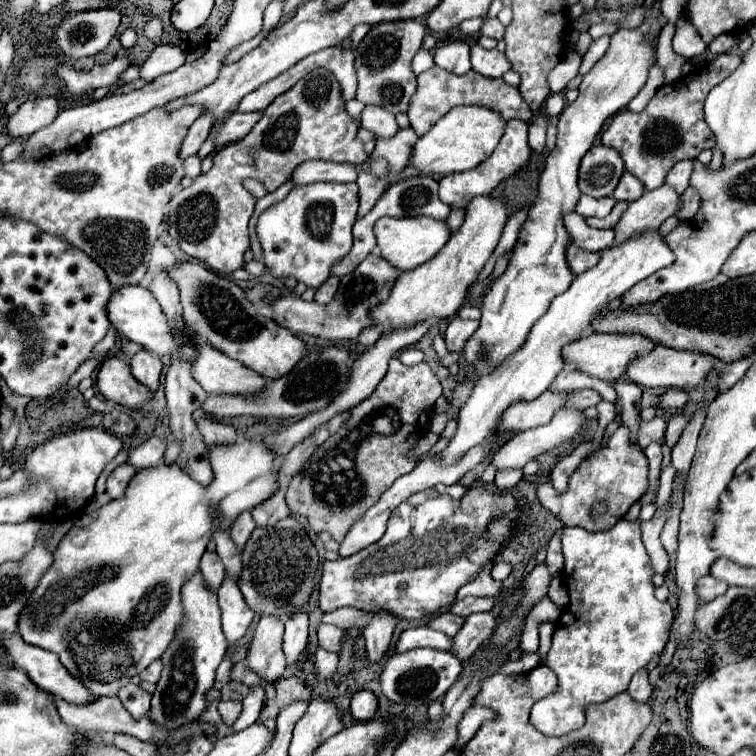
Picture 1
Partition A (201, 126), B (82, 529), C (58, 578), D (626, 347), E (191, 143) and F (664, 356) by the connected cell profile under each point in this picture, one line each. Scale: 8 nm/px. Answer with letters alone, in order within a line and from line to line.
A E
B C
D
F

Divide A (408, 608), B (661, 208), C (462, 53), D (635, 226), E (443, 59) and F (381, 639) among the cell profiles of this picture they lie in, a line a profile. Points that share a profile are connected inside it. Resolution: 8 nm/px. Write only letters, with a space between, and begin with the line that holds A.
A
B D
C E
F

